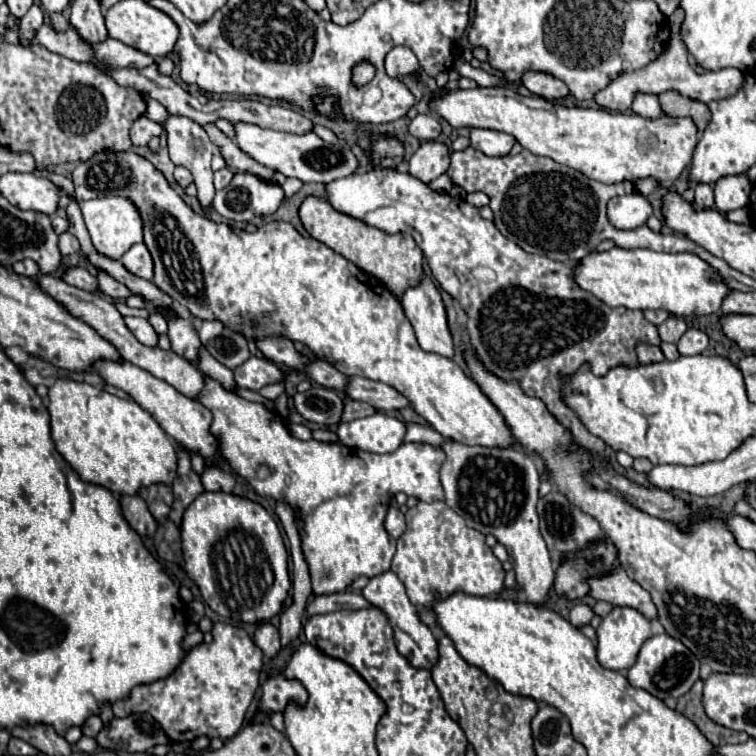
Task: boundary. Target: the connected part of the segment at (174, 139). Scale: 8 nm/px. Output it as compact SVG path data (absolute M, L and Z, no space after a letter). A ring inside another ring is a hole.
M167 116L167 120L161 124L161 128L167 134L167 148L169 148L169 156L173 160L173 164L177 166L185 166L187 170L191 170L195 184L197 184L197 198L203 204L203 208L209 208L213 202L213 170L211 170L211 158L213 158L213 144L207 136L207 132L195 124L193 120L187 120L185 116ZM203 142L203 146L201 146Z

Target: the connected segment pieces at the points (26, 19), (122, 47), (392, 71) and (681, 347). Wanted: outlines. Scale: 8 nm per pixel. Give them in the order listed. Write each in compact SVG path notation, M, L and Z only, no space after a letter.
M37 4L31 6L31 10L19 20L19 44L31 44L35 40L35 32L43 26L43 12Z
M107 38L99 44L91 44L91 48L95 48L95 56L99 56L99 60L107 60L111 68L145 68L153 64L151 56L115 38Z
M399 46L399 48L391 48L391 52L387 52L387 56L385 56L387 76L391 76L391 78L407 76L407 74L417 76L417 70L419 70L417 56L409 48Z
M689 328L677 342L677 350L683 356L691 356L691 354L701 354L707 348L707 344L709 344L709 338L705 332L697 328Z

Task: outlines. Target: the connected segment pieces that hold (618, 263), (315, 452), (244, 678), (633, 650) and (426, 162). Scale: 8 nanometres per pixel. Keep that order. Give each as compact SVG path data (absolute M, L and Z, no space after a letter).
M613 246L607 252L589 252L583 260L579 260L573 268L573 280L575 284L579 284L579 288L591 292L595 298L599 298L601 302L605 302L611 308L617 306L625 306L625 308L633 308L633 310L667 310L669 314L675 316L703 316L703 314L713 314L721 308L723 296L729 292L729 288L721 282L719 274L707 264L703 262L699 256L695 254L667 254L667 252L653 252L649 248L635 248L635 250L627 250L627 248L619 248Z
M205 378L205 388L199 394L199 402L213 414L211 434L217 438L219 460L227 464L235 472L235 476L241 476L247 486L251 486L259 496L267 496L277 502L285 500L297 514L301 548L307 560L311 588L315 596L343 592L353 584L353 580L359 578L359 574L381 574L389 570L395 554L395 540L387 536L383 528L383 518L387 514L393 494L403 492L408 497L415 496L423 502L437 502L445 498L439 482L439 470L445 456L439 446L435 448L431 444L405 442L391 454L371 454L357 448L347 448L339 442L303 442L289 434L285 422L277 414L257 402L249 402L233 392L227 392L211 378Z
M217 622L213 626L211 644L191 648L171 676L137 686L127 700L113 704L113 714L123 718L131 712L147 712L161 724L173 742L191 742L199 736L227 740L233 738L245 722L259 686L261 666L263 652L241 626Z
M613 608L597 628L597 658L599 664L603 664L609 670L629 670L639 654L639 648L647 638L651 638L651 626L649 620L633 610L633 608Z
M423 142L409 160L409 174L429 184L449 168L449 148L443 142Z

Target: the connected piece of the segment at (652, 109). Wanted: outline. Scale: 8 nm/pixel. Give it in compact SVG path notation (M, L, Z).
M639 92L635 96L631 110L641 114L641 116L645 116L645 118L659 118L659 116L663 116L663 110L659 108L659 98L655 94L645 94L645 92Z

